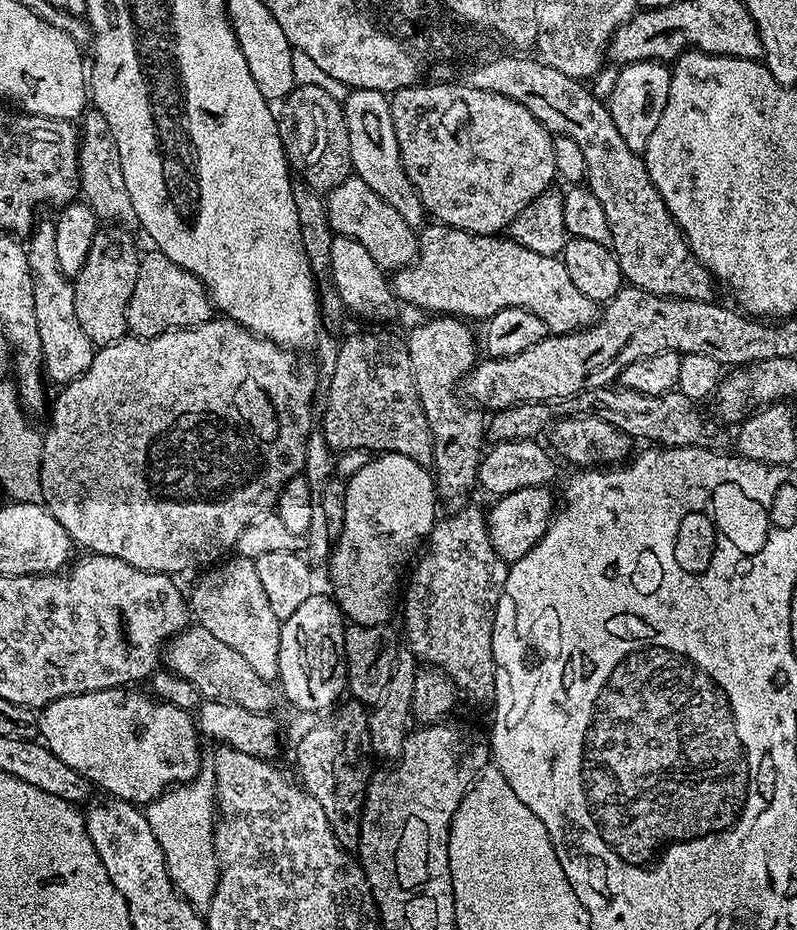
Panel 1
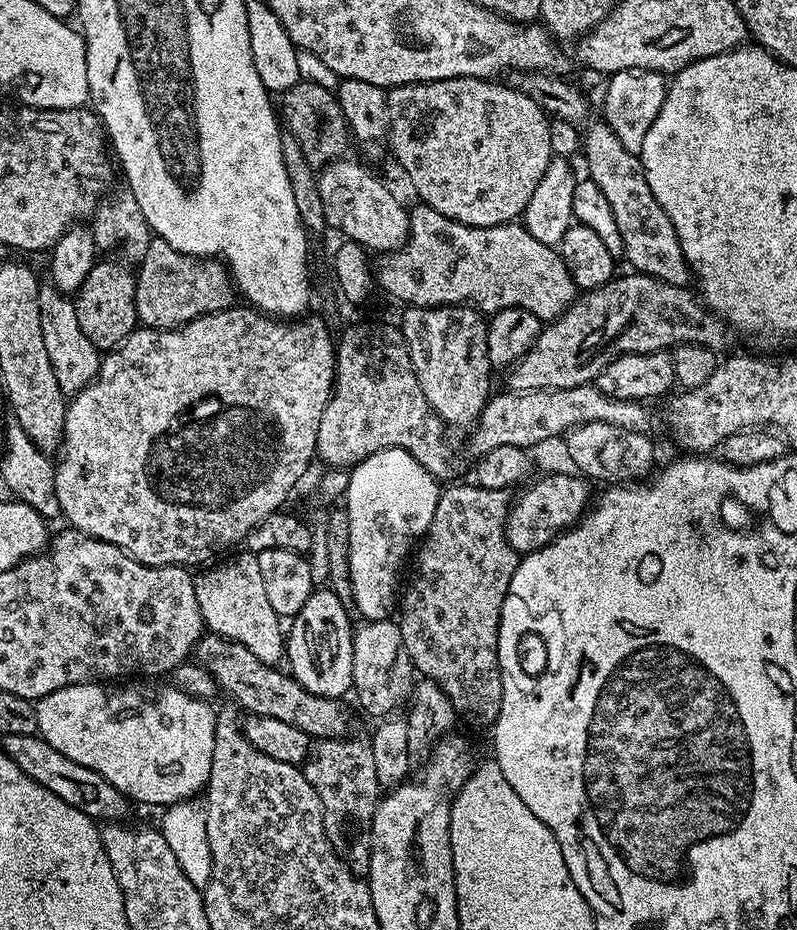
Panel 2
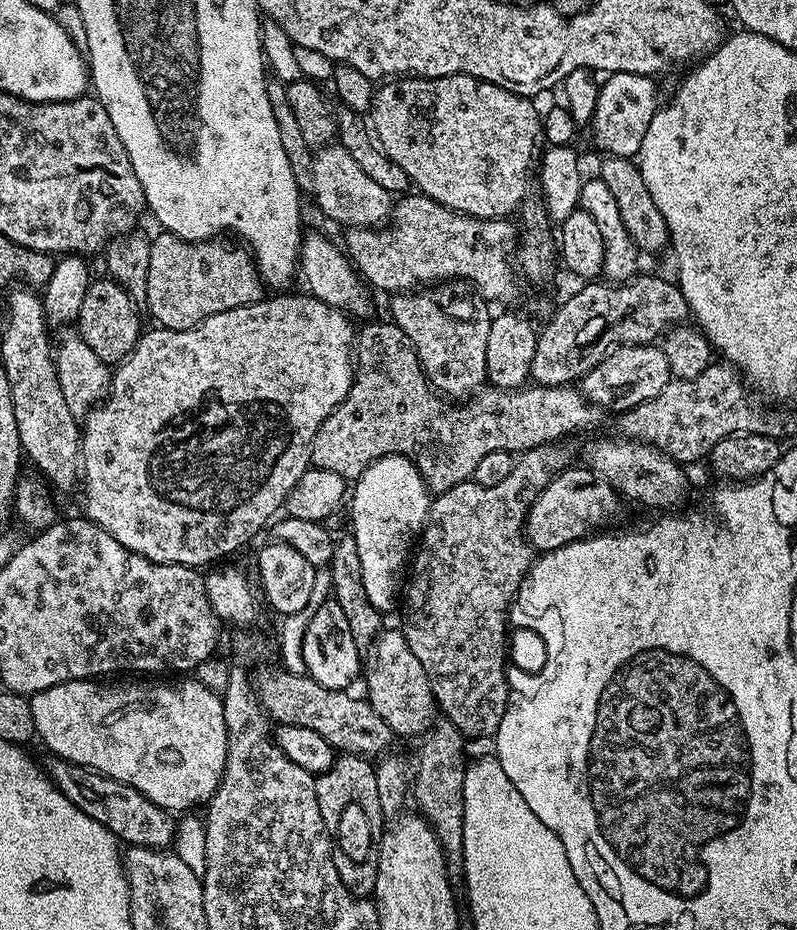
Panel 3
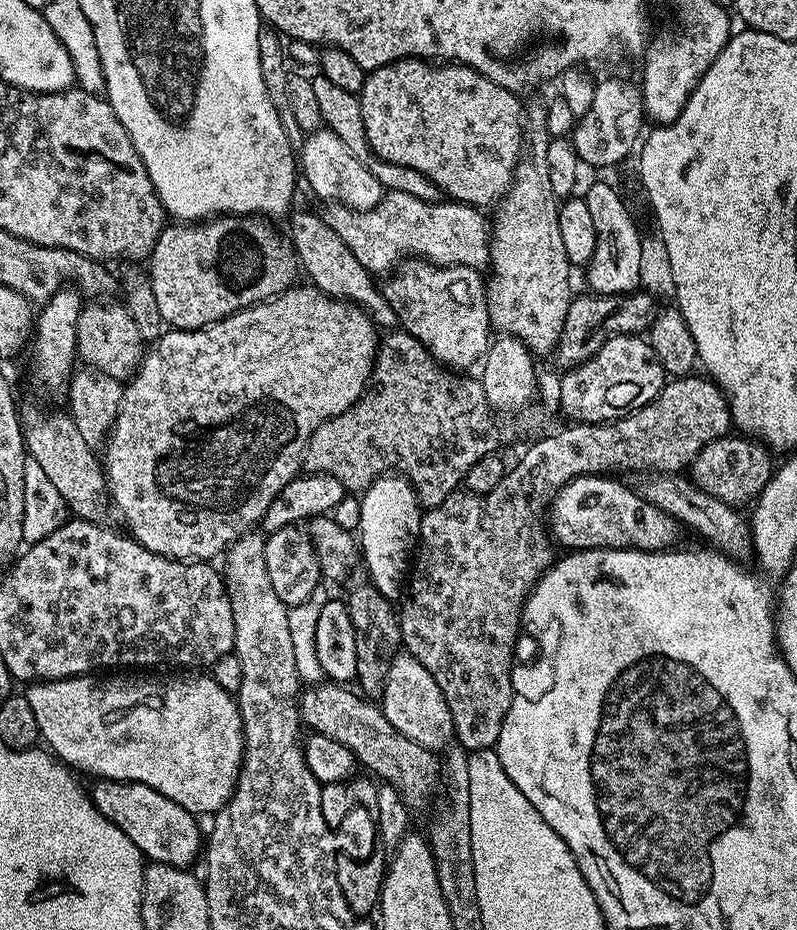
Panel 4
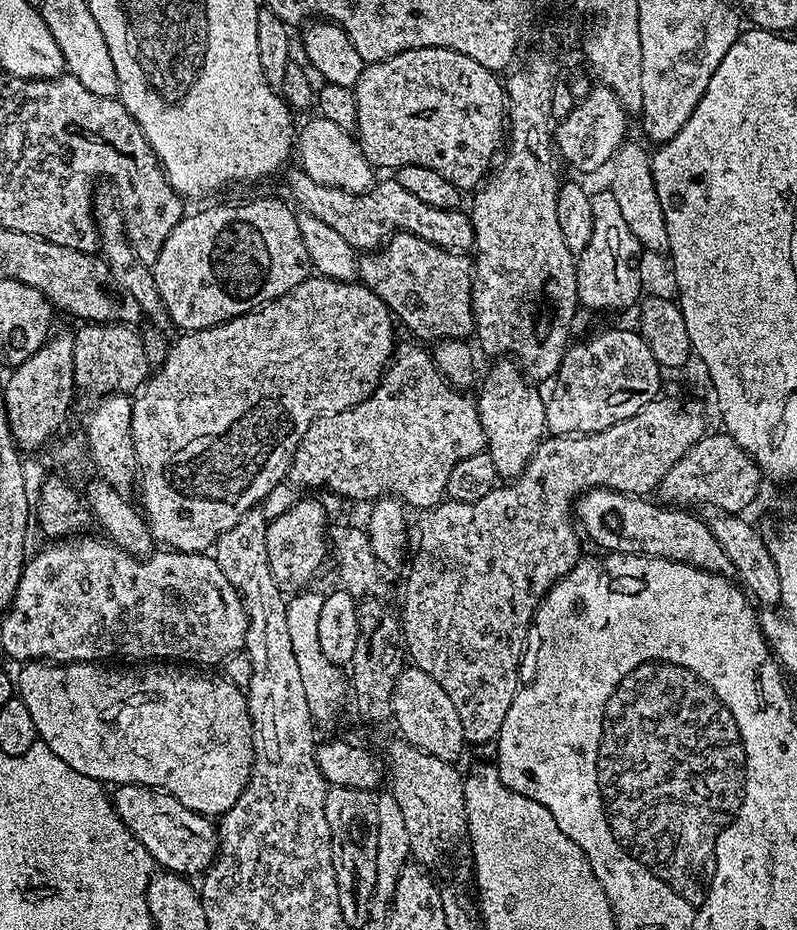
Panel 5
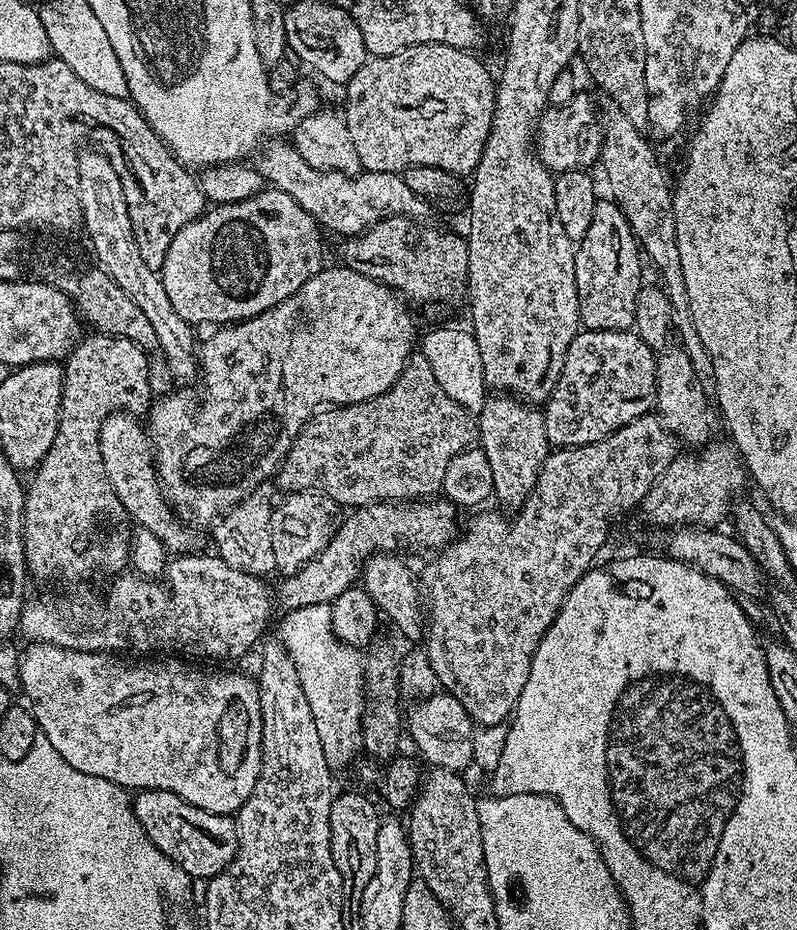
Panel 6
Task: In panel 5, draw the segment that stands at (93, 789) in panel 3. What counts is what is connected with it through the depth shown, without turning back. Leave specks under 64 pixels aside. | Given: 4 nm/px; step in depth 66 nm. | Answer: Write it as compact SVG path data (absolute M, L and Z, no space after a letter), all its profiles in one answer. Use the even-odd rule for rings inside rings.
M117 784L110 799L124 825L146 846L161 869L177 876L196 878L212 867L220 850L220 834L209 817L182 806L169 792L141 784Z

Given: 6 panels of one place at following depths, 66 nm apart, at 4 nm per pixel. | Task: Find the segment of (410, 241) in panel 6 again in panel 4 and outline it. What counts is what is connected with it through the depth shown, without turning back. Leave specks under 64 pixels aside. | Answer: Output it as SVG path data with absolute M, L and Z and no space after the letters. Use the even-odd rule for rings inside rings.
M412 258L403 266L397 267L382 284L382 291L391 310L397 315L399 327L410 333L434 357L437 364L445 369L468 368L479 361L487 352L490 343L488 322L488 297L486 280L477 269L470 266L446 266L430 264L426 260Z

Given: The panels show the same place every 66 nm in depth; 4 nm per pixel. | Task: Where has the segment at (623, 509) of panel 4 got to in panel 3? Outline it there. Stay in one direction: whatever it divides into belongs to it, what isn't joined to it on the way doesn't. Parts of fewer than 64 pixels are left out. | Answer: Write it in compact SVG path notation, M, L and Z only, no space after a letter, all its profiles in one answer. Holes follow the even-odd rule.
M569 466L545 486L542 494L530 506L524 520L524 534L537 553L553 552L570 542L578 542L585 536L607 529L608 524L620 512L622 497L614 491L610 482L598 478L588 467Z

